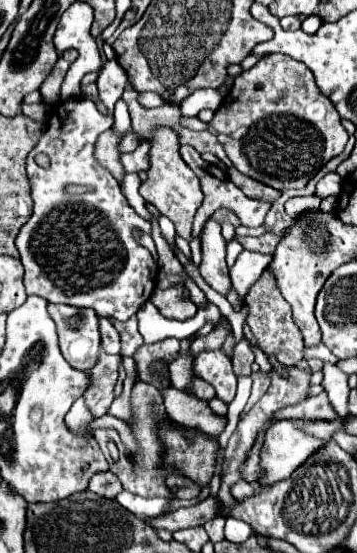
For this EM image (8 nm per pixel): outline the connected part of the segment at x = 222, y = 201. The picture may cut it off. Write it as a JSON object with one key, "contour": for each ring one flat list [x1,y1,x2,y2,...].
{"contour":[[181,146,181,157,183,157,183,161,195,171,195,175,199,177,199,181,201,181,201,191,203,191,203,195,205,195,201,207,199,207,197,213,195,213,193,237,199,237,199,233,201,233,205,221,207,221,207,219,211,217,211,213,217,211,217,209,229,209,229,211,233,211,233,213,239,217,241,225,245,225,245,227,259,227,259,225,263,225,265,213,267,213,267,209,271,207,269,203,263,203,263,201,257,201,257,199,247,197,247,195,227,177,225,171,221,171,217,165,213,167,211,163,203,161,201,155,199,155,192,146]]}

